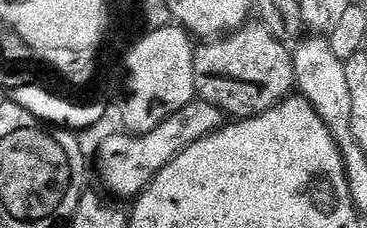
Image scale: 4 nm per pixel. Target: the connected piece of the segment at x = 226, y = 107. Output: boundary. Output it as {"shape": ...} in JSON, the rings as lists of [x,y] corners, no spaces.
{"shape":[[[249,22],[212,42],[202,43],[194,51],[193,61],[198,93],[226,114],[244,108],[249,114],[265,112],[281,103],[295,88],[292,51],[272,37],[261,22]]]}

